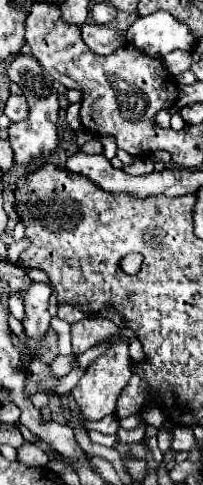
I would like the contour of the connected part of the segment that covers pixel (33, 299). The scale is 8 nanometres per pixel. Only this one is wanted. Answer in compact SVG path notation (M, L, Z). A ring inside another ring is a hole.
M36 283L20 293L26 309L26 321L24 321L24 331L30 339L42 341L50 329L50 315L48 315L48 297L52 289L46 283Z

